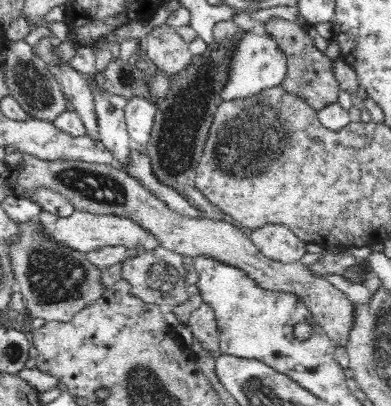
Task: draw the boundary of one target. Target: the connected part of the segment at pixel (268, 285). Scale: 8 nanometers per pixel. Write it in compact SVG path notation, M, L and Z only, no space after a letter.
M24 155L26 164L20 166L23 170L18 177L17 185L19 191L32 190L36 187L49 187L59 193L62 193L65 197L69 198L69 201L74 205L75 209L81 212L91 213L93 215L118 215L124 218L129 218L133 222L139 224L143 228L147 228L153 236L159 238L161 246L163 248L180 253L182 256L187 257L208 257L215 261L220 261L223 265L230 265L240 269L249 280L255 281L256 285L263 288L263 290L270 291L289 291L290 293L297 294L311 310L313 318L322 327L322 330L331 338L331 341L337 348L345 348L348 342L349 330L353 323L354 314L354 302L349 300L345 294L338 291L331 283L321 278L321 275L317 276L315 272L311 272L307 266L300 261L295 263L281 263L274 259L269 259L265 256L259 248L255 245L255 242L247 236L246 232L242 229L237 229L229 222L223 222L207 218L205 216L187 216L181 214L161 196L157 196L151 188L147 188L141 180L137 180L135 176L129 175L119 167L115 167L109 164L95 164L85 163L83 161L41 161L33 156Z

